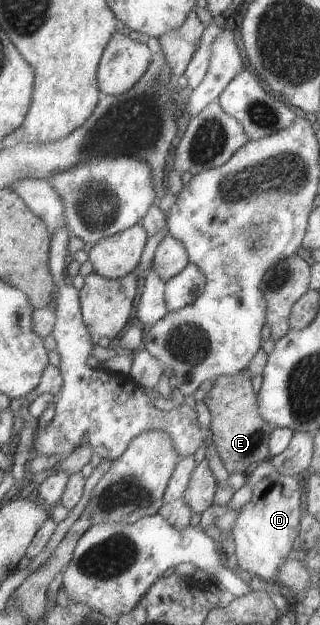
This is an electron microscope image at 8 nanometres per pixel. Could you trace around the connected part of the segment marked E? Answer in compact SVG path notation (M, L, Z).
M247 368L237 375L224 375L215 381L213 389L205 397L206 405L212 414L211 430L214 434L214 445L227 469L231 473L241 473L245 476L257 466L273 457L271 451L271 437L275 426L269 423L260 410L260 392L255 391L253 387L253 371Z

